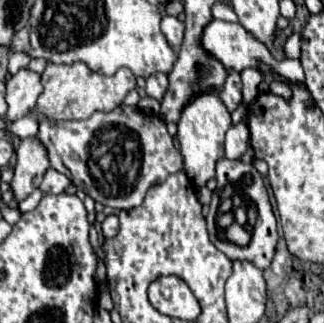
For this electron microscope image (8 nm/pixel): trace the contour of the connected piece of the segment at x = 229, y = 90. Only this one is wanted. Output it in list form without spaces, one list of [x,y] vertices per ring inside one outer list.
[[[229,71],[229,77],[227,77],[219,97],[225,103],[229,113],[233,113],[239,107],[239,103],[241,103],[241,79],[239,79],[237,71]]]

